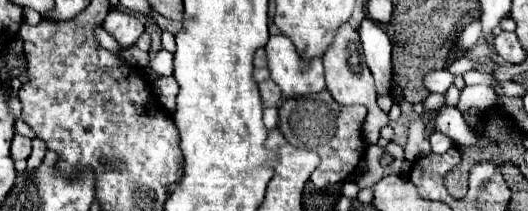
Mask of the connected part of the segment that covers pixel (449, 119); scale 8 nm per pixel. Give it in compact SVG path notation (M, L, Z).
M442 106L436 120L434 120L434 132L442 132L446 134L454 146L484 146L490 144L488 138L478 138L476 134L472 134L470 126L466 124L462 112L458 108L450 108L450 106Z

